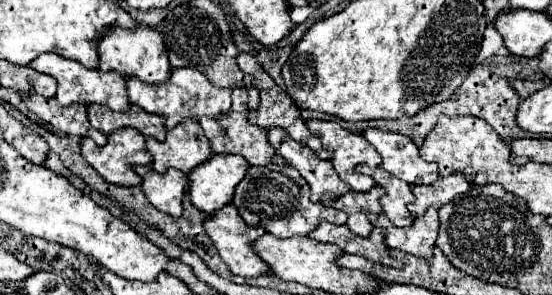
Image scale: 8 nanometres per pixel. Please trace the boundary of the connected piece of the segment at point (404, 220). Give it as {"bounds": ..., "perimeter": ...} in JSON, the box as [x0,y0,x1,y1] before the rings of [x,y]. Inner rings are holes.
{"bounds":[356,167,414,227],"perimeter":[[[356,167],[358,173],[366,173],[370,175],[380,187],[384,187],[386,195],[380,199],[384,215],[398,227],[412,227],[412,213],[408,213],[408,203],[414,199],[408,183],[396,179],[394,175],[390,175],[388,171],[384,171],[382,167],[370,169],[370,167]]]}

